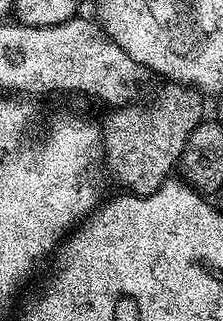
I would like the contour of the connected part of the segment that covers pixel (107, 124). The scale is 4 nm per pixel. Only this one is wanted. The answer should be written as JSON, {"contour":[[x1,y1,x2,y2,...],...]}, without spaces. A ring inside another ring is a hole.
{"contour":[[168,83,148,108,119,106,101,120,103,130,102,163,115,175,120,189,136,196,148,196,158,190,176,171,179,155,189,134,204,119,204,97,194,88]]}

